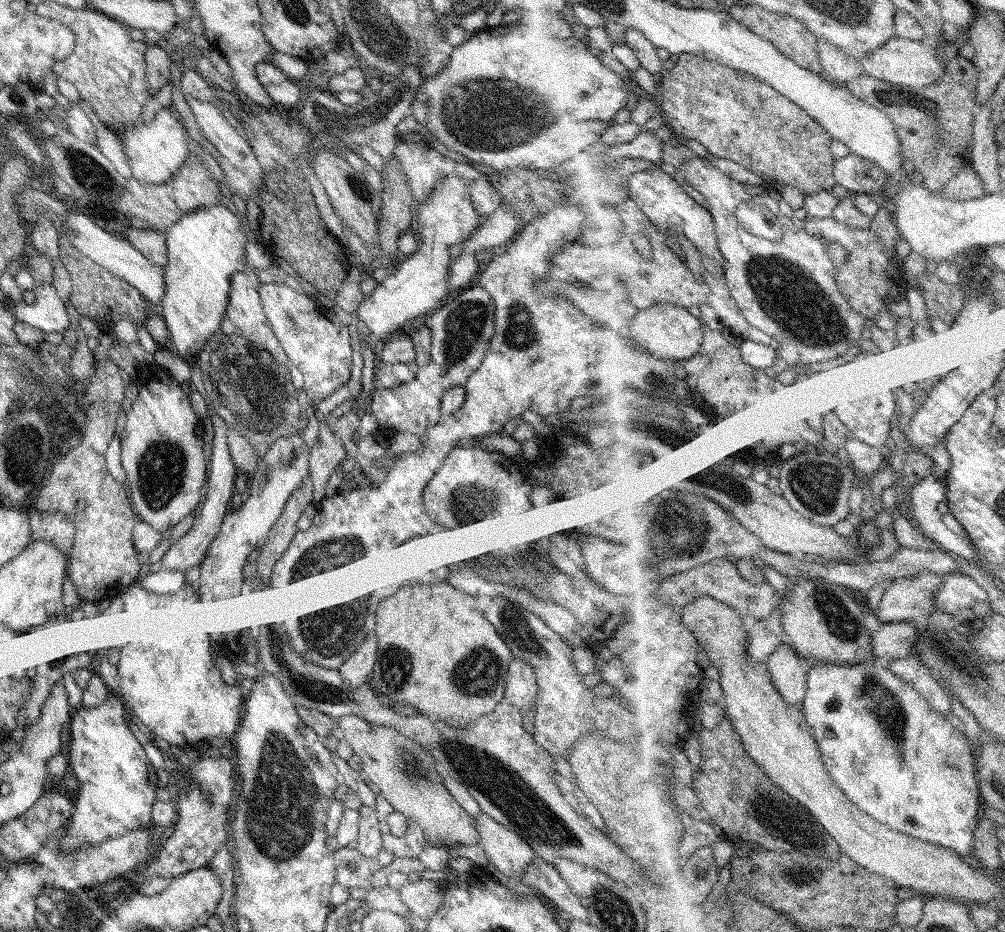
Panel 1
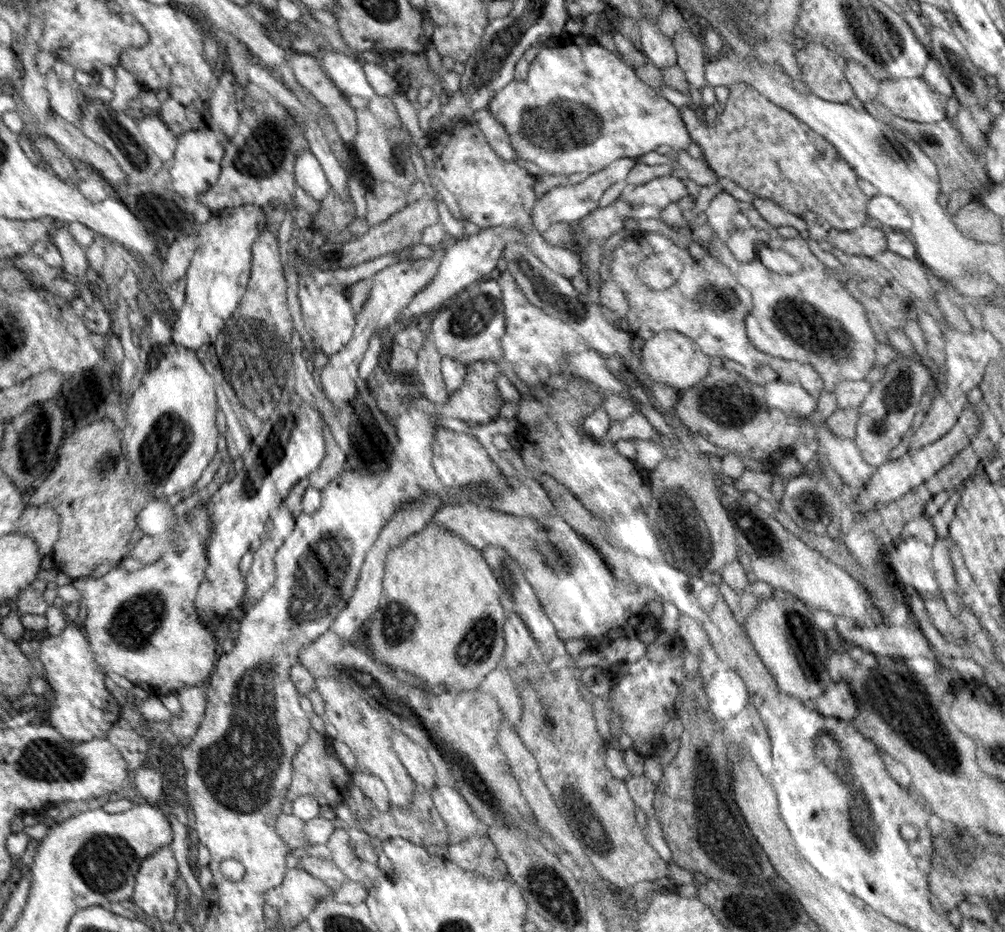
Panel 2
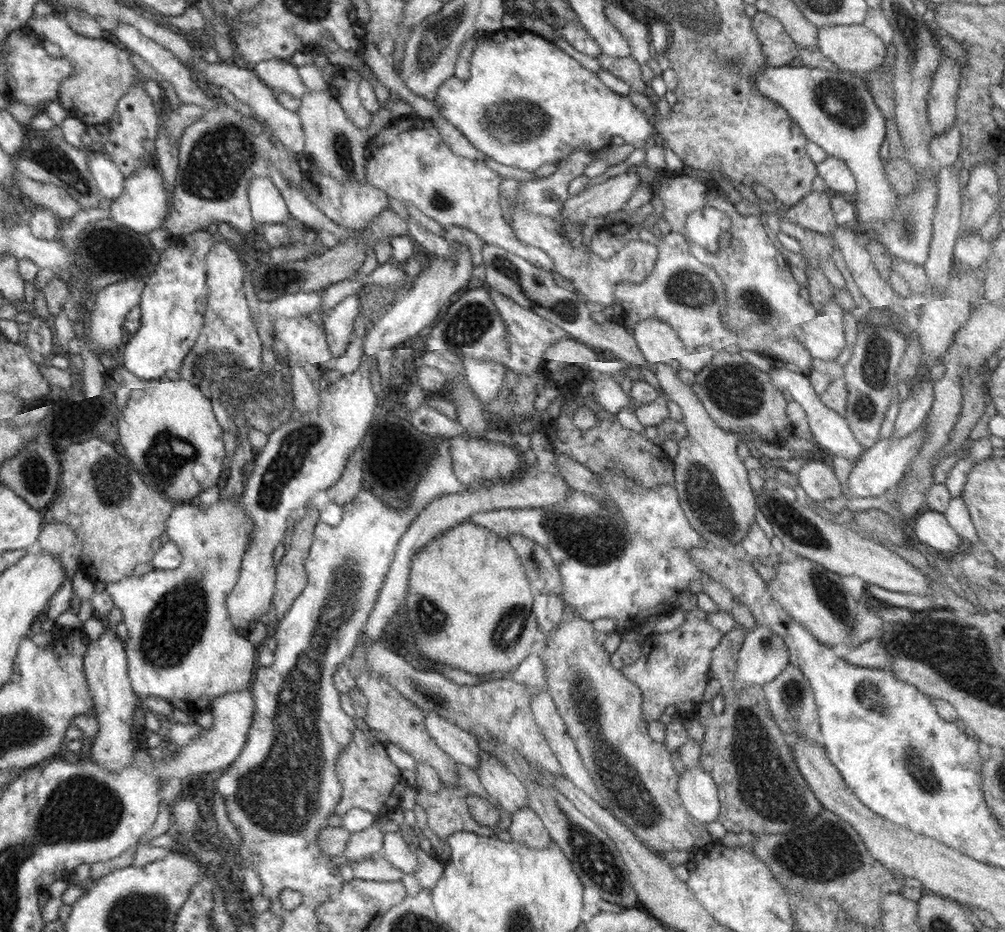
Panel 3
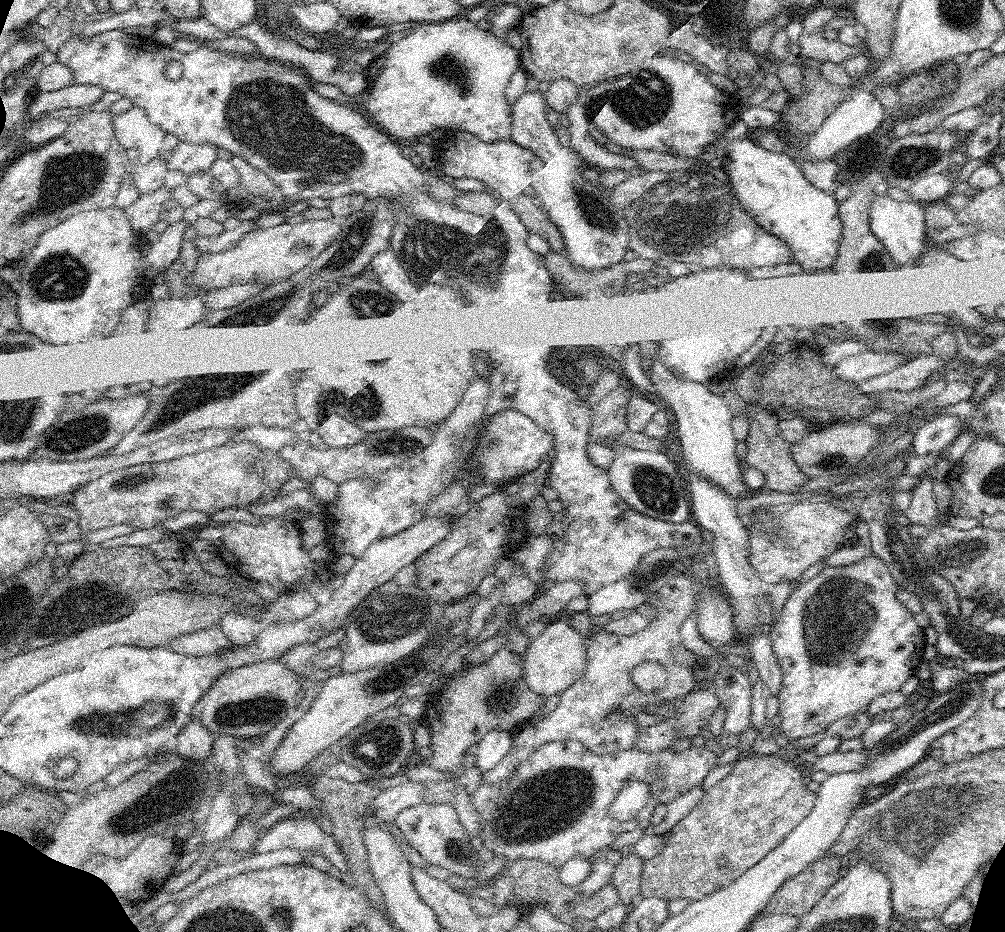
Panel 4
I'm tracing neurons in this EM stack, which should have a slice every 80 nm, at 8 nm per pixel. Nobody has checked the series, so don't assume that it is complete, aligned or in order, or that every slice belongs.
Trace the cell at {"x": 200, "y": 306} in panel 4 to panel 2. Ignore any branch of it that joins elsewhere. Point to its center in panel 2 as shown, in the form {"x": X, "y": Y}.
{"x": 461, "y": 823}

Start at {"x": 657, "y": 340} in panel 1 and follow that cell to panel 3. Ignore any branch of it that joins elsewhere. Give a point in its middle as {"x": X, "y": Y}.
{"x": 664, "y": 350}

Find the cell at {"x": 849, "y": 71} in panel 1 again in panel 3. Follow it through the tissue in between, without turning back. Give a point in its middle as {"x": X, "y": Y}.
{"x": 803, "y": 32}

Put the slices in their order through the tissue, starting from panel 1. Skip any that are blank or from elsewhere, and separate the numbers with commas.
1, 4, 2, 3

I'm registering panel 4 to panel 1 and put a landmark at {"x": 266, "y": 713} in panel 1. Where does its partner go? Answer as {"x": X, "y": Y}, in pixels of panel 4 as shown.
{"x": 372, "y": 157}

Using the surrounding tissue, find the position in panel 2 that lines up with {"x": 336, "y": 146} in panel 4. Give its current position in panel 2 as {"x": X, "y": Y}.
{"x": 246, "y": 706}

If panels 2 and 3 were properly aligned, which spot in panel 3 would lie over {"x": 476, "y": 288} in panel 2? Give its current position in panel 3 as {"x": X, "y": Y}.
{"x": 461, "y": 297}

